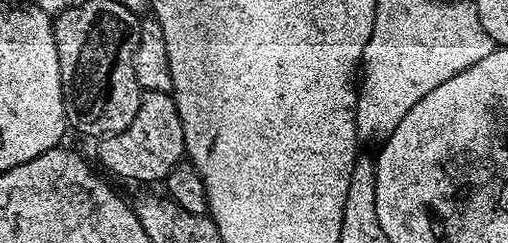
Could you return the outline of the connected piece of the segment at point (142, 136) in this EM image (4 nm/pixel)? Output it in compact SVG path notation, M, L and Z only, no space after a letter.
M143 91L138 112L134 120L130 120L130 128L99 139L98 146L100 162L110 173L128 182L163 183L185 157L182 120L178 116L176 101L166 92Z

